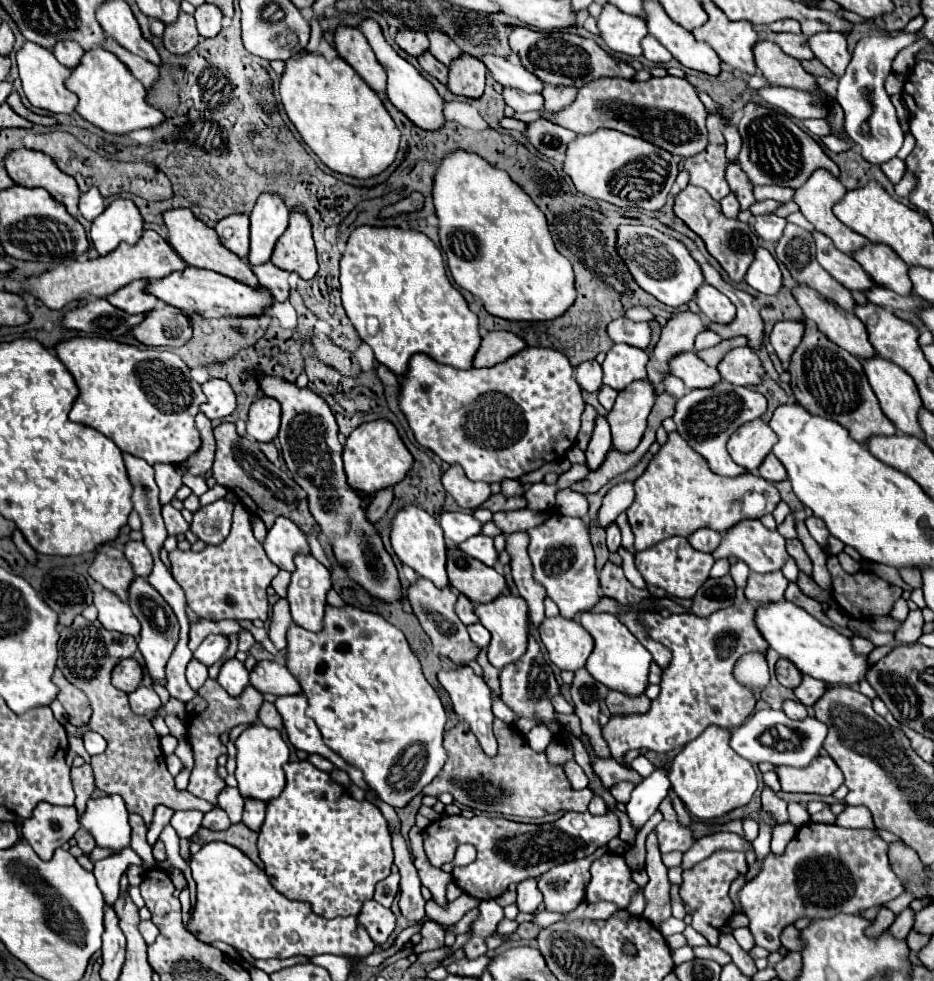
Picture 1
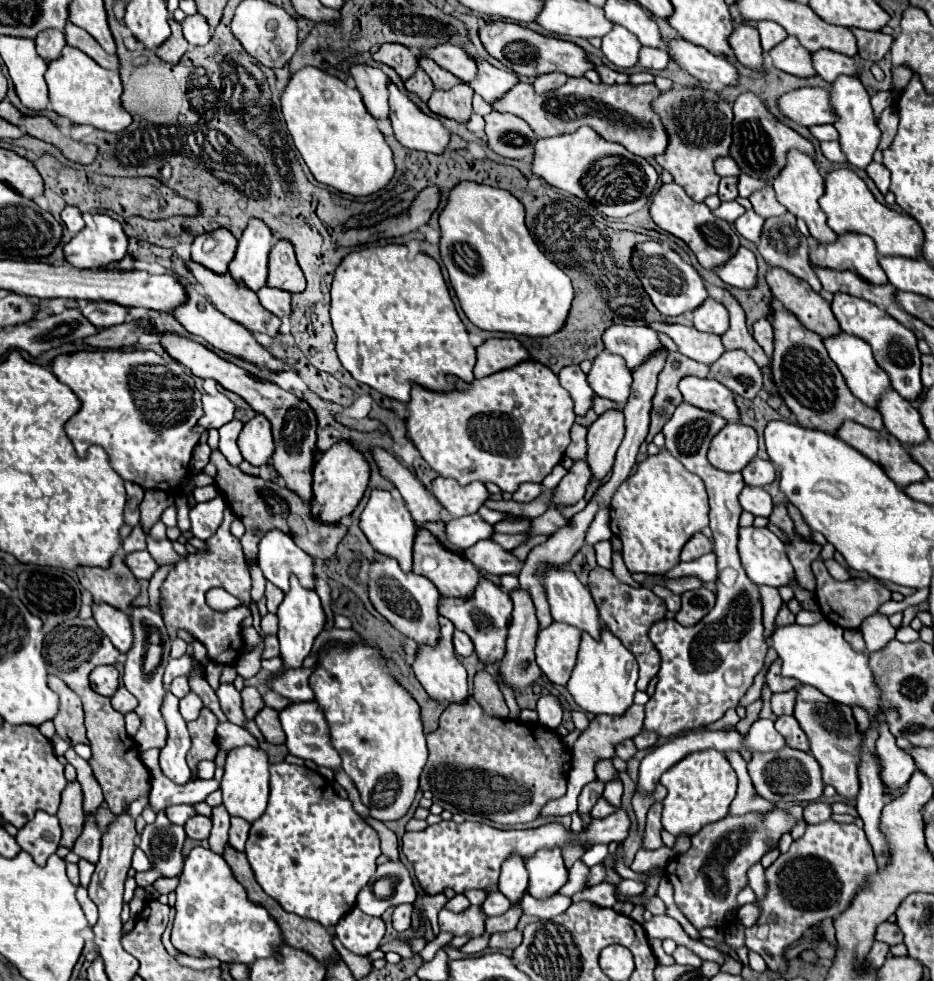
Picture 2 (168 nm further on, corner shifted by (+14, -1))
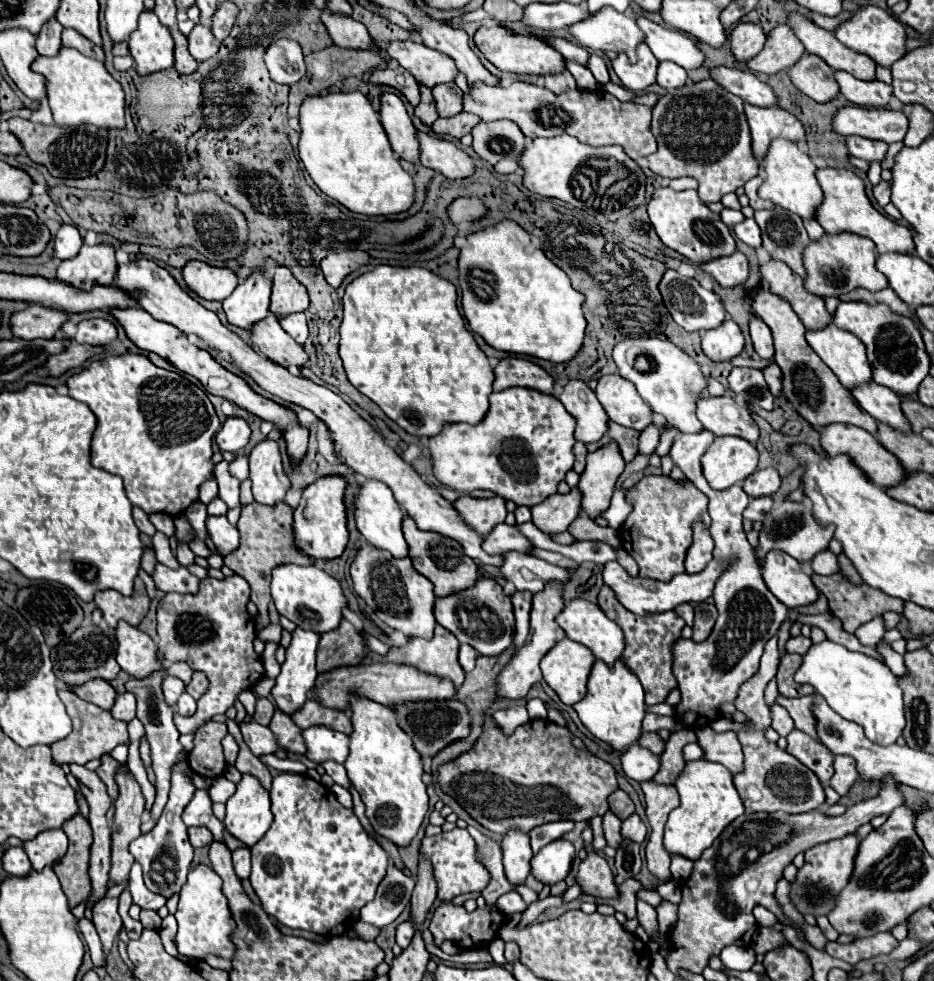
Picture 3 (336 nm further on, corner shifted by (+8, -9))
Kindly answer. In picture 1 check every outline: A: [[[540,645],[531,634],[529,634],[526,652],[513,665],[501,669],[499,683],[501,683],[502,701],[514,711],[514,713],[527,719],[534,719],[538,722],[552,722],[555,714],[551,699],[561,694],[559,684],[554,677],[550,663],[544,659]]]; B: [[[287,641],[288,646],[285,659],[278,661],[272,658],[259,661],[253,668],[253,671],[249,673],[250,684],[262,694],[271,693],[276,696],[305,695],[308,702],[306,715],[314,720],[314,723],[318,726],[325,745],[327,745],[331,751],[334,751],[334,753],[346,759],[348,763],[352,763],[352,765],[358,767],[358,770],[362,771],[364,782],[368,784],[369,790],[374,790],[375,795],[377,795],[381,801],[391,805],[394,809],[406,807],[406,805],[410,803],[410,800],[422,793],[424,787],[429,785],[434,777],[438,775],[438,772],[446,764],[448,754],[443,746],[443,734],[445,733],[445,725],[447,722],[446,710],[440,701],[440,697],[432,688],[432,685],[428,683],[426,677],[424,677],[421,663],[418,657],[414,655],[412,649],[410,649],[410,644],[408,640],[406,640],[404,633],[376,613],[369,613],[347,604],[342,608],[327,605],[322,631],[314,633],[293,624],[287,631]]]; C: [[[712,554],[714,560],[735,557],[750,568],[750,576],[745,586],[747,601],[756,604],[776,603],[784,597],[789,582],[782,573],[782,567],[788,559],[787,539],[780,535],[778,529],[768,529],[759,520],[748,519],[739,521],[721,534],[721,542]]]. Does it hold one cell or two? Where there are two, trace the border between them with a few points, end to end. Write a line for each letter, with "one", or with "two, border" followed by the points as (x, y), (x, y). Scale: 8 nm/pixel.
A: one
B: two, border (283, 660), (284, 665), (299, 683), (302, 693)
C: two, border (781, 570), (764, 573), (750, 572)

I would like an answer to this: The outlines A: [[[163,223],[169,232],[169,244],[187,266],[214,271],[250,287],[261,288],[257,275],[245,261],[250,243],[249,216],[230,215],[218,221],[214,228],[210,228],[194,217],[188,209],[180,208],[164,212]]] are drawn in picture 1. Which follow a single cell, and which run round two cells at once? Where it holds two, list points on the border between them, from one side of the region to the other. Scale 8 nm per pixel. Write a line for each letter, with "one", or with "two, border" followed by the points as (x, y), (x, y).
A: two, border (213, 228), (217, 239), (228, 250), (244, 260)

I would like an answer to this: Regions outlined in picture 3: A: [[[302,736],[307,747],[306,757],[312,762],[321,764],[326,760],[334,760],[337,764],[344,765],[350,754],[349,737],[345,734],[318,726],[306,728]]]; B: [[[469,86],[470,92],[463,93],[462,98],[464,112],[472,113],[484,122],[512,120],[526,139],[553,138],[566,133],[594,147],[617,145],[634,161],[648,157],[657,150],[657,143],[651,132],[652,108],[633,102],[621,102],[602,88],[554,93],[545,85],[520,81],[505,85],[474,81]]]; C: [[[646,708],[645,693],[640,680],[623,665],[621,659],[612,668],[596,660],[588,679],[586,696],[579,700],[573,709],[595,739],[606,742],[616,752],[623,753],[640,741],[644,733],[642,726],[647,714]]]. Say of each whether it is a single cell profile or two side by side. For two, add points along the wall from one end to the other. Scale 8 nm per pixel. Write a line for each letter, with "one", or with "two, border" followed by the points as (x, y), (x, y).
A: one
B: one
C: one

